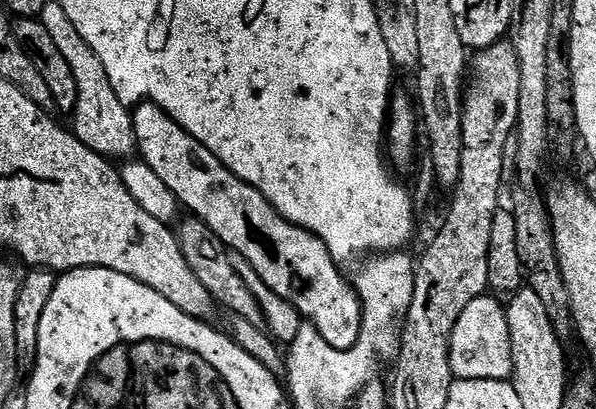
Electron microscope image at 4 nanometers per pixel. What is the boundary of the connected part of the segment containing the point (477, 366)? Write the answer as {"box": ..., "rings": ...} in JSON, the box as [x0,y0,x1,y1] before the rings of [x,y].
{"box":[450,295,512,381],"rings":[[[494,295],[472,299],[472,303],[464,307],[464,315],[460,315],[450,335],[450,370],[460,381],[468,379],[505,381],[511,376],[512,369],[508,319],[503,302]]]}

